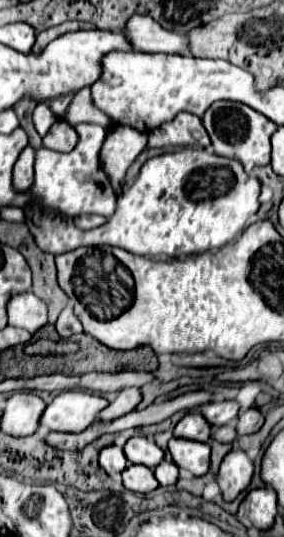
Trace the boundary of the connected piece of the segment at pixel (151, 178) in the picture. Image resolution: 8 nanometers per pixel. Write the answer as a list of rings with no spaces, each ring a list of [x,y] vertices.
[[[183,150],[183,152],[167,152],[161,156],[149,158],[135,180],[135,184],[125,190],[117,198],[117,212],[99,228],[79,230],[71,218],[63,218],[55,212],[43,212],[37,206],[25,210],[25,222],[37,242],[37,246],[49,254],[71,252],[79,246],[117,246],[127,252],[139,256],[169,256],[177,258],[183,254],[199,254],[207,250],[217,250],[235,240],[245,226],[247,220],[259,210],[259,180],[251,178],[237,160],[229,160],[217,154],[209,154],[207,150]]]

